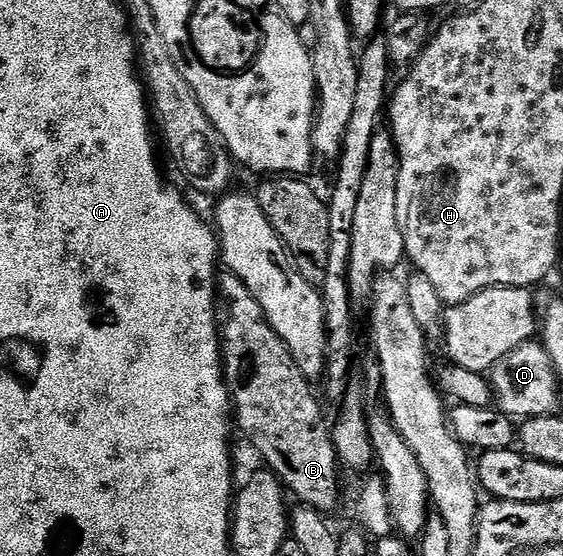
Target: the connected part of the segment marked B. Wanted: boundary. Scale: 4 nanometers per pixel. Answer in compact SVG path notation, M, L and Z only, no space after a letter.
M227 271L218 278L217 293L220 298L227 300L227 313L225 309L225 320L221 325L221 344L223 347L223 367L227 378L227 387L231 394L231 404L233 406L234 416L237 418L237 429L244 433L249 440L255 444L255 449L264 457L266 468L270 469L288 490L291 489L300 498L302 504L311 506L312 509L319 510L320 513L330 514L330 509L335 509L339 505L339 469L341 470L341 462L339 456L335 454L335 444L331 438L331 429L329 425L323 422L323 409L319 406L319 401L315 398L312 382L307 380L305 375L301 375L301 371L297 367L297 363L293 363L293 355L289 355L289 347L285 347L285 343L281 339L281 335L277 335L277 331L273 331L273 327L269 323L269 319L263 315L261 303L257 303L257 299L249 291L249 287L245 283L241 283L241 279L237 279L237 275Z

